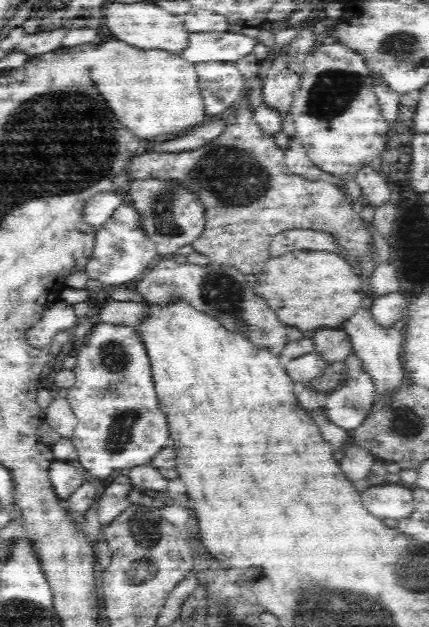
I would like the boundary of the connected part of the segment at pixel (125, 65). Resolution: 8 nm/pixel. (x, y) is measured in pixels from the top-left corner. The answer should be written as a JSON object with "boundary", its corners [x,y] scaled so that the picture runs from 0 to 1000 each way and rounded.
{"boundary":[[[266,62],[228,72],[224,81],[228,81],[228,104],[210,113],[210,123],[219,126],[228,145],[247,158],[261,180],[308,215],[364,228],[429,215],[448,203],[476,198],[480,180],[455,102],[392,80],[331,81],[331,78],[312,78],[312,73],[289,65],[266,65]]]}

